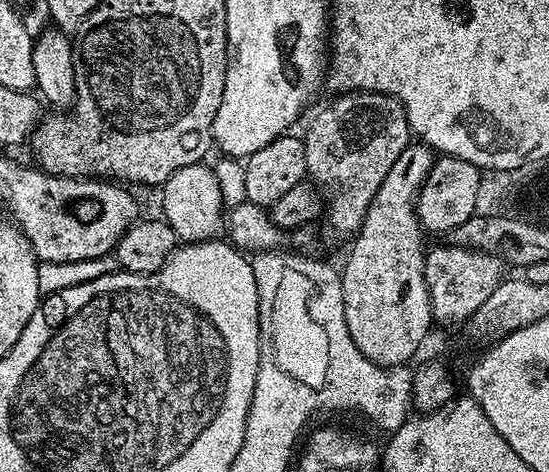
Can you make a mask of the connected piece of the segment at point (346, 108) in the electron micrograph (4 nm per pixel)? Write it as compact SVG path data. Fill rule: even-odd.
M357 90L333 98L325 110L313 116L308 131L303 131L306 168L317 187L328 186L326 214L328 210L333 232L352 236L364 222L382 180L386 180L386 172L394 168L394 160L408 146L410 131L406 108L389 94Z

